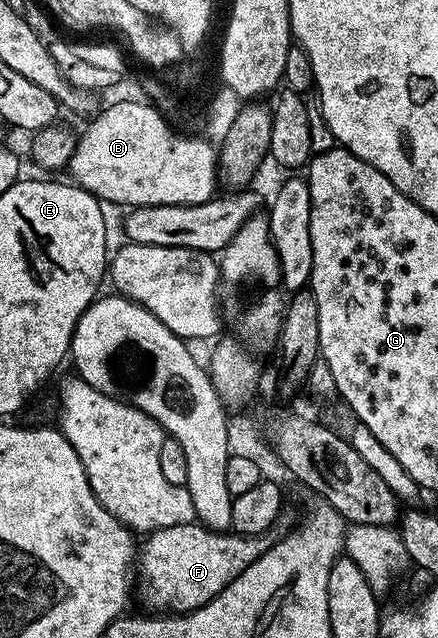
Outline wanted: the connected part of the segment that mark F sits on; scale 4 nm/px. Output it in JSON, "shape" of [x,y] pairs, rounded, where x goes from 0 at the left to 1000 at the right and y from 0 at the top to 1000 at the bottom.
{"shape":[[[447,818],[349,831],[326,848],[315,862],[315,937],[320,931],[338,955],[331,958],[381,959],[393,966],[432,962],[489,940],[623,851],[612,837],[550,840],[479,831]]]}

